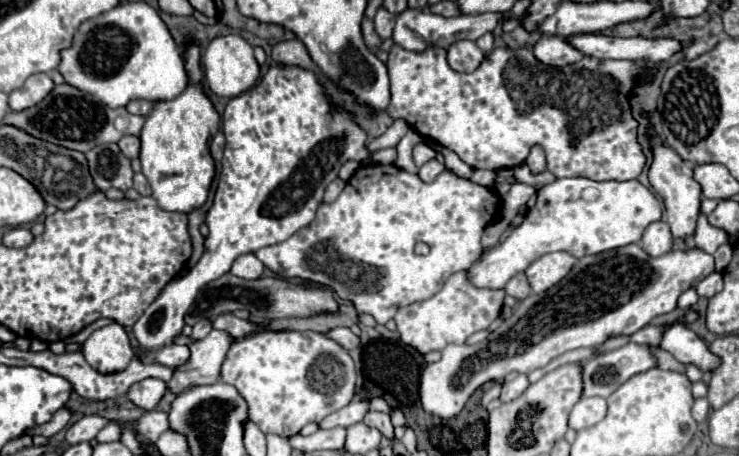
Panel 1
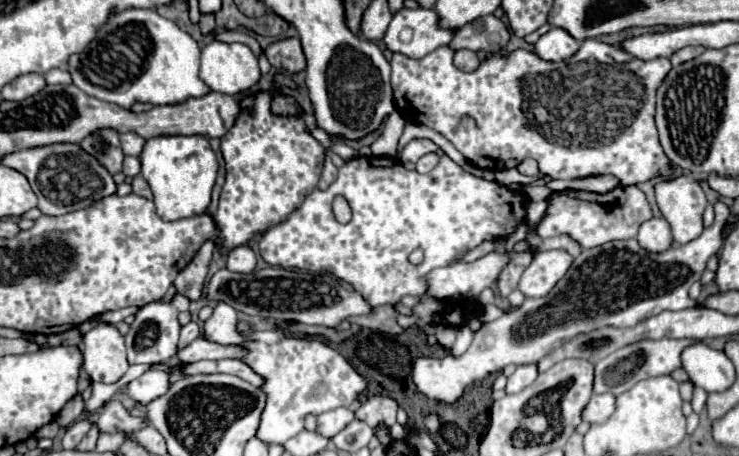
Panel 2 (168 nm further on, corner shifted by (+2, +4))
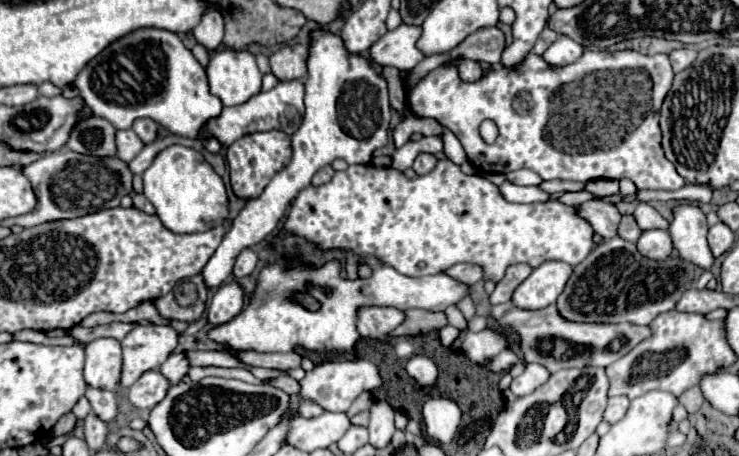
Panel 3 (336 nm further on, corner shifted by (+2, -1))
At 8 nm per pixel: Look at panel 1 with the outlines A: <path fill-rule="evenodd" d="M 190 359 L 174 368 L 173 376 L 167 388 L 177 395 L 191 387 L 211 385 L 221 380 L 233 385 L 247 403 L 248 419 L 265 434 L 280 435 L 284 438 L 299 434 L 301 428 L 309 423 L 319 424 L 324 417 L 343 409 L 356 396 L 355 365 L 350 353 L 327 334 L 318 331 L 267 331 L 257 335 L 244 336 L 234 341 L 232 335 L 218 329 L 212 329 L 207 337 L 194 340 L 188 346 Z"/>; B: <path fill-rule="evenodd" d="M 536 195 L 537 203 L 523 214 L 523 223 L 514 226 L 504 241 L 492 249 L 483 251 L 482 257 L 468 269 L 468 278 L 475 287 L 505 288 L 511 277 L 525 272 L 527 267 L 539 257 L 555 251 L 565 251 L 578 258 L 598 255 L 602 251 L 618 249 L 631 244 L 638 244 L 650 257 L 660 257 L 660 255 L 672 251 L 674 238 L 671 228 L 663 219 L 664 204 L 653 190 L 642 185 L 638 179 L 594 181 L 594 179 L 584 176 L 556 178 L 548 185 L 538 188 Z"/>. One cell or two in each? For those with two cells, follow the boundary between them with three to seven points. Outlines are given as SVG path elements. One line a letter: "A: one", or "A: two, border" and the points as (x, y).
A: two, border (234, 341), (226, 350), (220, 366), (220, 379)
B: two, border (662, 219), (651, 222), (644, 229), (638, 244)

